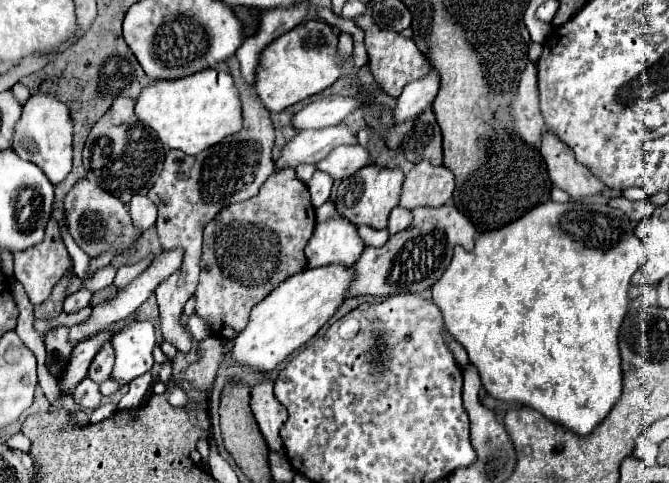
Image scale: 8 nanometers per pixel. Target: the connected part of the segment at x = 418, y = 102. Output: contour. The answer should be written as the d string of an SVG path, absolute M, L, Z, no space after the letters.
M435 70L425 74L419 80L413 80L405 86L403 94L397 98L397 108L393 112L395 122L405 122L409 118L419 116L429 104L433 104L437 92L439 92L441 80Z

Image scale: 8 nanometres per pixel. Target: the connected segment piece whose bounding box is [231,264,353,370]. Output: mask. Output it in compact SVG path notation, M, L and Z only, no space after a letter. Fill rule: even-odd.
M341 264L323 268L305 268L305 272L283 280L265 300L261 300L253 312L247 328L235 338L231 358L237 364L247 364L249 368L273 370L283 362L293 350L311 340L319 328L339 310L345 302L345 288L353 282L353 266L345 268Z

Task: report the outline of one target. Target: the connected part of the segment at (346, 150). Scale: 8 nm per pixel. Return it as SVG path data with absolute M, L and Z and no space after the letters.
M353 144L335 148L333 152L329 152L329 156L325 156L325 160L319 160L315 168L321 172L329 172L333 180L343 180L367 164L373 164L369 152L363 146Z

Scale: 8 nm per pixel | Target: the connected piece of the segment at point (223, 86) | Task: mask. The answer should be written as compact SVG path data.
M207 68L185 80L151 82L141 90L135 102L135 114L157 132L167 148L177 148L185 154L199 154L243 128L239 90L229 72L215 68Z

